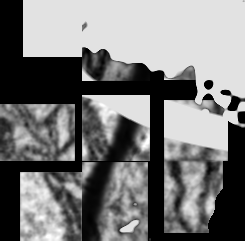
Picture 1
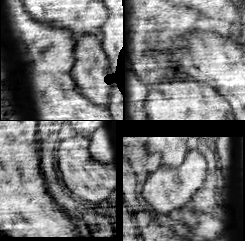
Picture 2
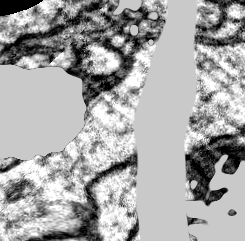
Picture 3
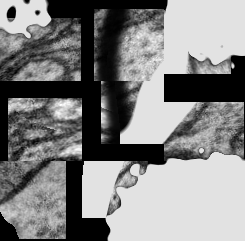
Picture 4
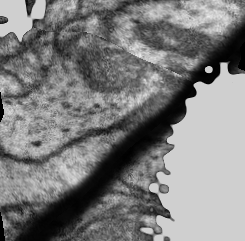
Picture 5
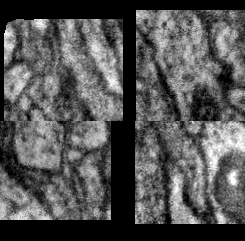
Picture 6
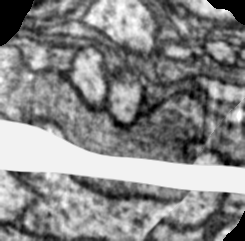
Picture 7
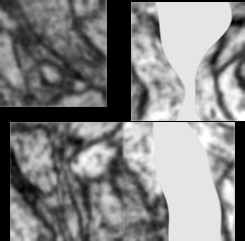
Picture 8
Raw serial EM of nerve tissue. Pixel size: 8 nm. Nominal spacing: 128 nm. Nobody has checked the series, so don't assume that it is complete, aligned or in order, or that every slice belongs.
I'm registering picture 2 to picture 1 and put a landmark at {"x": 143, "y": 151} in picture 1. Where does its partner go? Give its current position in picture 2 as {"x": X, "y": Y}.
{"x": 34, "y": 7}

